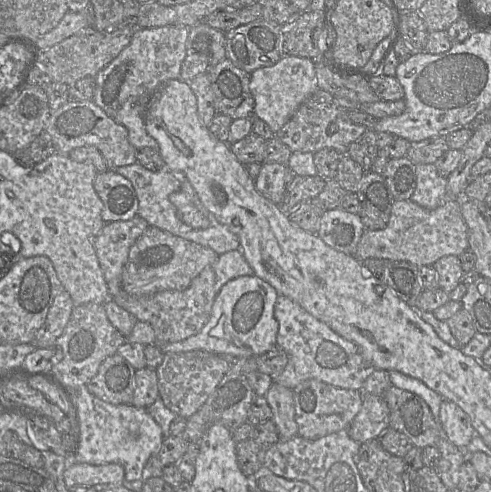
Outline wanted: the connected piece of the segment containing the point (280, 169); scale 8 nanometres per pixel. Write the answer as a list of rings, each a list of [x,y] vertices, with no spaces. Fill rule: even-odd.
[[[262,163],[260,173],[255,180],[255,187],[266,199],[274,204],[280,204],[294,176],[288,165]]]

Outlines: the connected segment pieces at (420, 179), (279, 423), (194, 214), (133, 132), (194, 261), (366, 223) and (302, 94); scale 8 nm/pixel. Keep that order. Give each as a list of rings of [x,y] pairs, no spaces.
[[[434,164],[416,166],[416,187],[410,200],[419,206],[434,210],[447,200],[447,180]]]
[[[272,383],[266,399],[272,411],[272,420],[278,429],[279,440],[287,441],[297,436],[293,389]]]
[[[182,179],[181,188],[173,192],[169,199],[176,207],[178,217],[182,222],[194,229],[206,229],[210,226],[210,221],[203,213],[208,210],[203,207],[196,191],[186,179]]]
[[[183,26],[136,29],[130,43],[95,77],[93,101],[127,129],[129,141],[137,150],[159,148],[146,130],[145,114],[155,93],[167,81],[180,78],[188,34],[189,28]]]
[[[149,226],[130,248],[122,273],[122,287],[133,296],[149,296],[168,290],[181,291],[206,267],[213,266],[218,257],[209,247]]]
[[[366,172],[356,194],[360,204],[358,215],[365,230],[384,229],[395,200],[383,175]]]
[[[283,55],[281,59],[269,67],[258,68],[250,74],[250,91],[255,101],[254,116],[266,122],[275,133],[292,118],[297,109],[318,90],[316,61],[292,55]]]

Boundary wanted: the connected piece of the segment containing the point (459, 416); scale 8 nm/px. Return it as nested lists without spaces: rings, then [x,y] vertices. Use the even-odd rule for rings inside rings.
[[[445,399],[439,414],[447,439],[458,448],[464,449],[475,435],[469,416],[457,404]]]

